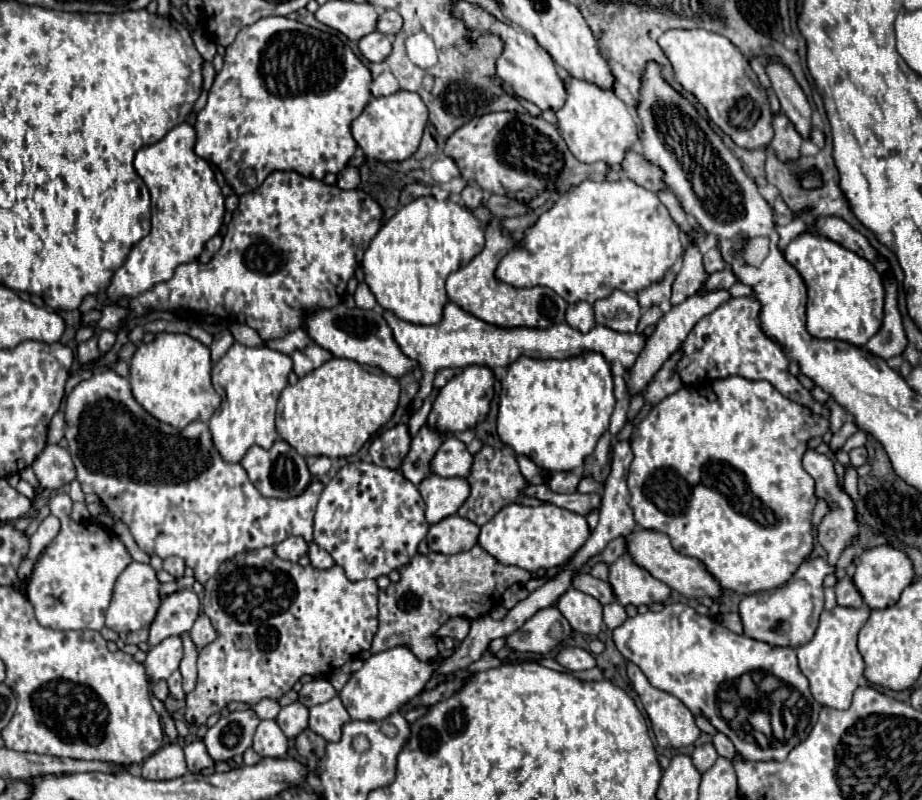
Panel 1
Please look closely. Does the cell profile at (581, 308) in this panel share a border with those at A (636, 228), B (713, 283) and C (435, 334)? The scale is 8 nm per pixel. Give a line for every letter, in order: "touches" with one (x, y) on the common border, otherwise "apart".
A: touches (581, 300)
B: apart
C: touches (578, 330)

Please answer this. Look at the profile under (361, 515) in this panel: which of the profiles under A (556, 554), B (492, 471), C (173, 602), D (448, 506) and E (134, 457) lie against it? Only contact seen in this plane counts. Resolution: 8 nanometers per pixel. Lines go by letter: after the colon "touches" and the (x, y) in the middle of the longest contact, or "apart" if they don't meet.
A: apart
B: apart
C: apart
D: touches (424, 504)
E: touches (314, 513)

